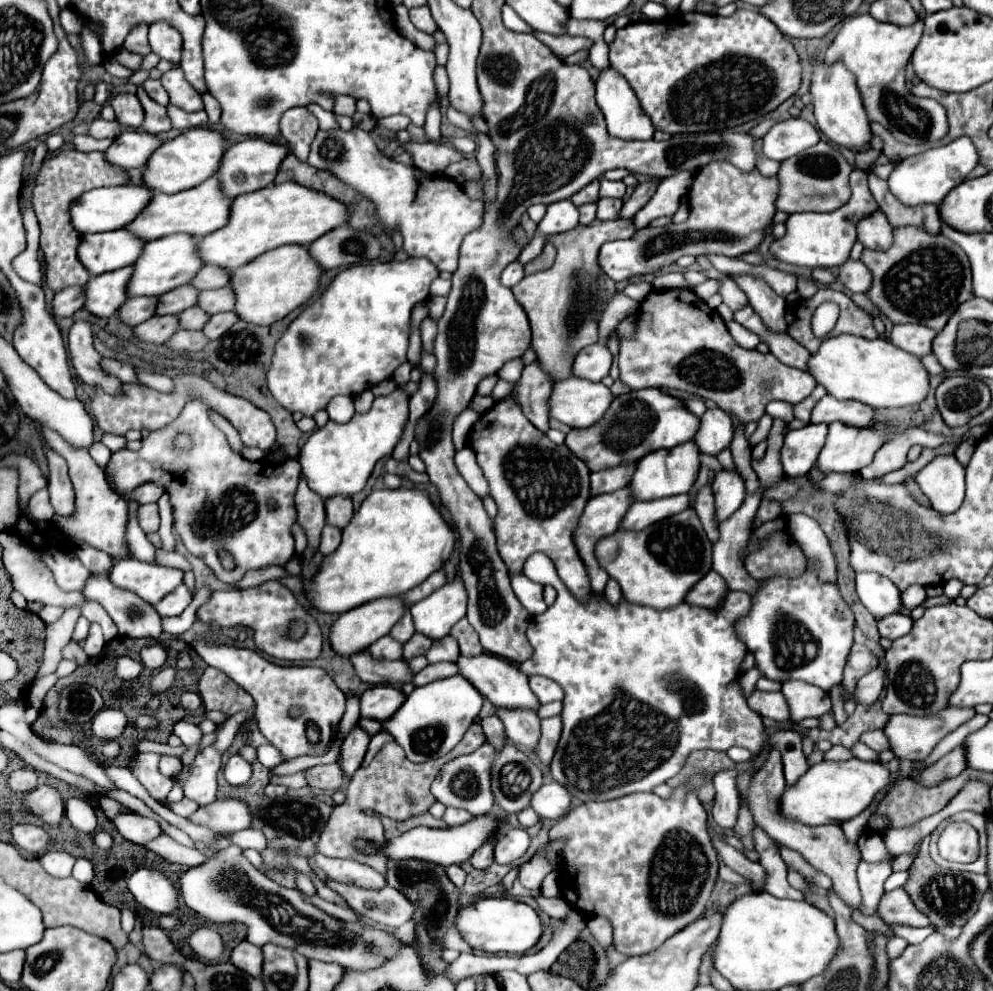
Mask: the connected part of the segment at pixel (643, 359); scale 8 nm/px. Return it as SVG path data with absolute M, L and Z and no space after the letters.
M653 289L637 311L635 337L631 341L619 341L619 381L631 389L667 387L699 395L727 411L731 417L735 415L743 425L759 421L769 401L781 399L795 405L809 397L817 385L811 373L783 365L773 353L759 353L757 349L749 351L739 347L729 335L721 315L705 305L707 303L689 289Z

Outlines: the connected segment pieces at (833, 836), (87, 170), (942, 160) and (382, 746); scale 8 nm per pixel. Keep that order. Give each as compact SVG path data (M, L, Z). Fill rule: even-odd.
M773 749L767 757L767 761L759 767L755 777L751 777L751 789L747 789L747 807L755 819L755 825L761 827L773 841L777 841L783 847L789 847L793 851L799 851L803 859L813 865L817 871L825 873L833 881L833 891L839 899L843 899L853 911L861 911L861 891L857 885L857 865L861 861L859 849L855 843L851 843L839 825L823 825L823 827L807 827L803 823L785 821L779 817L779 797L785 789L785 777L783 777L783 765L781 755L777 749Z
M63 149L57 155L49 155L43 161L43 167L37 175L35 189L33 189L33 207L41 227L41 251L49 265L49 275L45 279L47 287L57 293L67 287L85 285L91 275L77 259L77 245L81 235L73 229L69 219L69 205L85 191L95 187L109 187L109 185L123 185L127 181L127 173L115 165L103 161L103 153L83 153L77 149Z
M959 137L949 145L907 157L903 163L899 163L893 169L893 173L887 179L887 185L889 185L889 191L897 197L897 201L901 201L905 207L915 207L915 205L923 205L923 203L939 205L939 201L953 187L957 187L961 181L965 181L965 177L971 173L971 169L975 165L977 165L977 151L975 151L971 139Z
M473 723L467 733L463 735L463 741L459 741L459 745L455 745L455 749L435 761L427 761L427 763L411 763L405 753L401 751L401 747L393 741L393 737L389 737L389 733L377 733L371 737L367 755L363 759L363 765L357 769L357 773L351 777L345 793L347 793L347 803L355 805L361 811L373 811L379 815L385 815L393 821L405 821L409 817L415 815L423 815L429 811L429 807L436 801L429 785L435 779L435 775L439 773L439 769L443 767L443 763L459 757L459 755L467 755L473 749L477 749L479 745L485 743L485 735L479 723ZM405 795L415 795L415 805L409 805L405 801Z

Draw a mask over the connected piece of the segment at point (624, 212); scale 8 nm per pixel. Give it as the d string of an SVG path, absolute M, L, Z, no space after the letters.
M655 179L655 181L645 181L645 183L639 183L637 187L635 187L635 191L633 191L633 195L629 197L629 201L623 205L623 209L621 209L621 215L619 217L633 217L651 197L653 197L653 193L655 193L655 189L659 187L659 183L661 183L663 179Z

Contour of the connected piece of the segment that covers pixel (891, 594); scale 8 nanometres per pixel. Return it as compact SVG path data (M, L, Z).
M871 571L857 573L857 595L877 621L901 613L901 591L883 575Z

